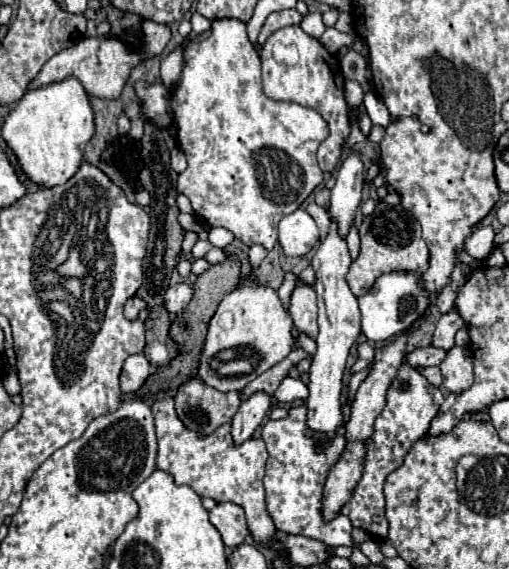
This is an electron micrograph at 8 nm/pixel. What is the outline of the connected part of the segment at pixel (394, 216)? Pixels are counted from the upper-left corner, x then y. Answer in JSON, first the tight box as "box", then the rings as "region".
{"box":[346,201,430,297],"region":[[[378,201],[374,213],[364,217],[360,225],[360,239],[362,239],[360,255],[352,261],[350,271],[346,275],[350,291],[356,297],[362,297],[374,285],[374,281],[384,273],[390,273],[390,271],[424,273],[430,265],[430,259],[428,259],[430,249],[420,235],[420,223],[402,205],[392,207],[392,205],[386,205],[384,201]]]}

